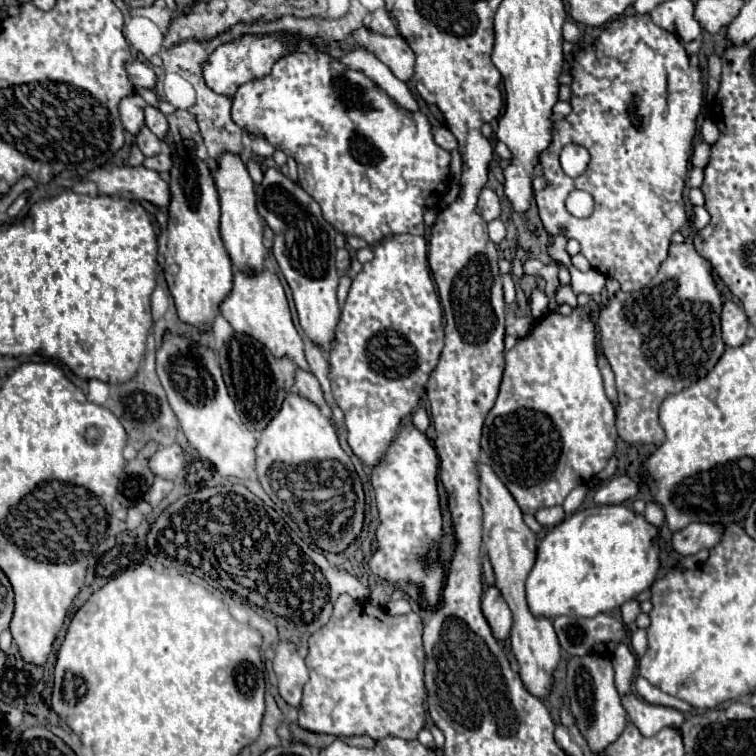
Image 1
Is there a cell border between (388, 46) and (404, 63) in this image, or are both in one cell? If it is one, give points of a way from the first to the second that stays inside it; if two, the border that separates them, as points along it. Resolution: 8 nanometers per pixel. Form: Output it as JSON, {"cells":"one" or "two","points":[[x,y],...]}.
{"cells":"one","points":[[400,62]]}

